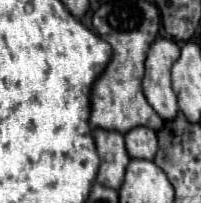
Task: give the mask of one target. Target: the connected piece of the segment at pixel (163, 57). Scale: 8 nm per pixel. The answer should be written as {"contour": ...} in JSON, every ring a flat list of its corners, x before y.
{"contour":[[158,36,146,54,146,74,142,90,148,104,156,110,162,120,172,120,178,112,176,94,172,90,170,68,180,56,180,48,174,40]]}

